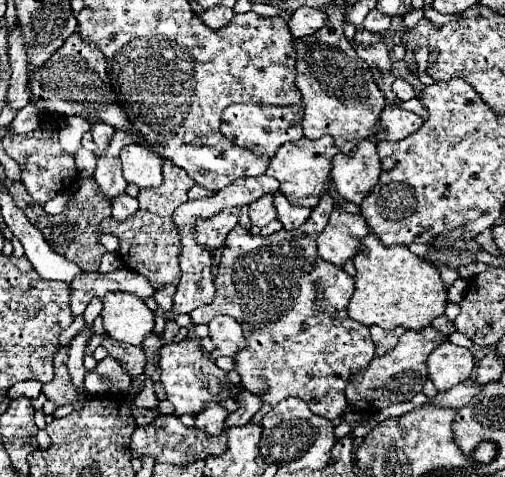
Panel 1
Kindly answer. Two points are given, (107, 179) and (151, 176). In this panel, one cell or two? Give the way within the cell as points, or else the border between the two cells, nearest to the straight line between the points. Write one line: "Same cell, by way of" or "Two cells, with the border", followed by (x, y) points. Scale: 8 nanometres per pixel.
Two cells, with the border (128, 183), (124, 178), (124, 171), (120, 154), (126, 146), (129, 146), (130, 144), (137, 144), (139, 141)

